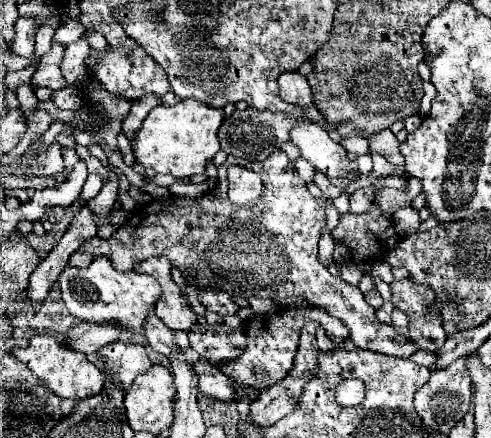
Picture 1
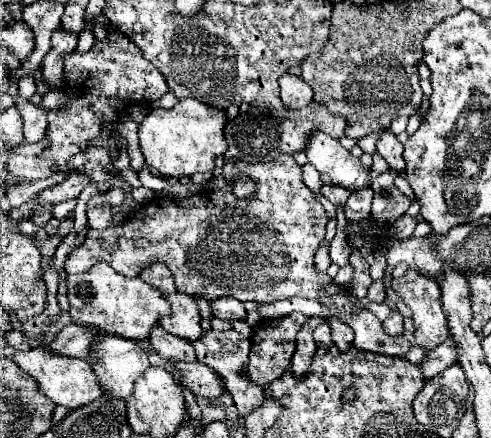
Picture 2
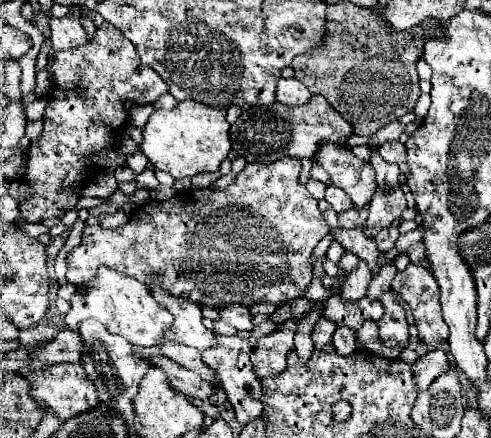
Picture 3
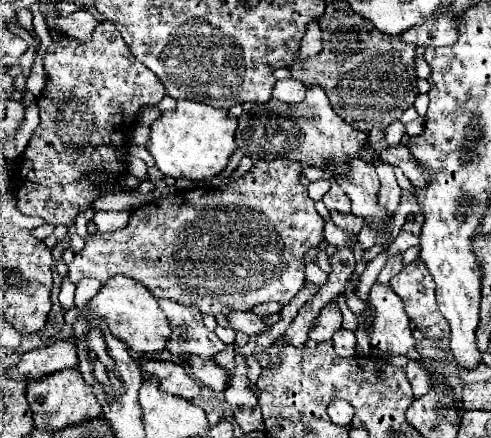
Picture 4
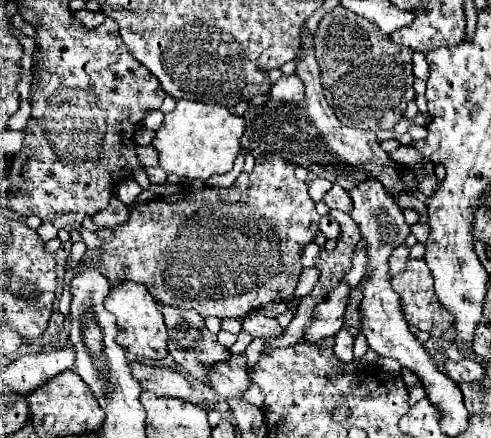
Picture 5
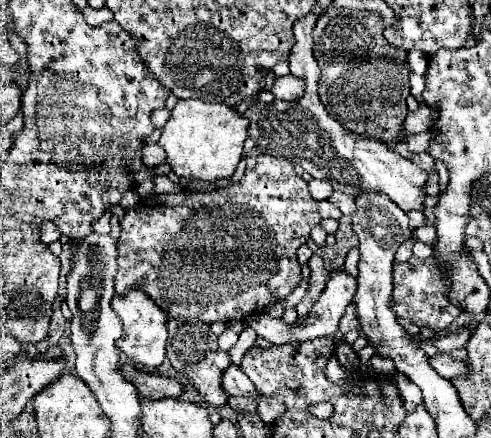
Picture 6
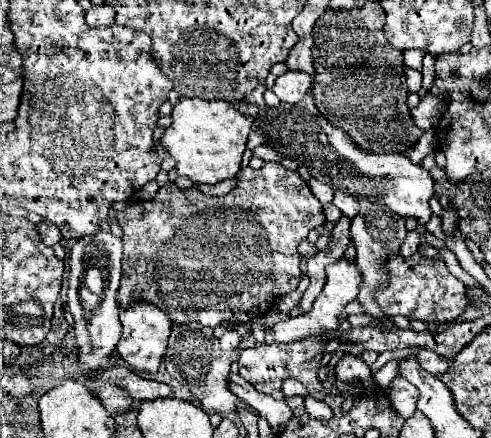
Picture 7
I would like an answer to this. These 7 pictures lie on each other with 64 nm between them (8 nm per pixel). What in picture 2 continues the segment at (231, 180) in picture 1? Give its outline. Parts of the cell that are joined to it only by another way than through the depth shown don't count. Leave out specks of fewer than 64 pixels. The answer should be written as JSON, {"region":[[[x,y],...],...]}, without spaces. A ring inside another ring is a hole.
{"region":[[[236,176],[232,182],[232,192],[236,198],[248,198],[256,192],[256,182],[248,180],[246,176]]]}

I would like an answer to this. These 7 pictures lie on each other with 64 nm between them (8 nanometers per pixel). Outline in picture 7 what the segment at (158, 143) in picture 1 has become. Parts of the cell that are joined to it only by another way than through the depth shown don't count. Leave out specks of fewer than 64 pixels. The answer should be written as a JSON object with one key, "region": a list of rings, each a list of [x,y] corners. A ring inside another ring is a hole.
{"region":[[[180,98],[180,102],[172,110],[172,124],[164,130],[160,144],[176,160],[178,176],[186,176],[198,184],[216,184],[216,182],[222,182],[238,174],[250,130],[252,130],[252,118],[250,116],[246,118],[228,102],[222,102],[222,100],[208,102],[202,98]]]}

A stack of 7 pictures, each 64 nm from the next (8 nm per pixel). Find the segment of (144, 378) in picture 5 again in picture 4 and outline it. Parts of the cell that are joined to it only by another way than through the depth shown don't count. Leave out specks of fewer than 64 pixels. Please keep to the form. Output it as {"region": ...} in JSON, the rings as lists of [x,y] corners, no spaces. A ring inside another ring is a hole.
{"region":[[[140,356],[138,362],[142,366],[144,378],[156,376],[160,380],[160,390],[182,396],[186,400],[194,400],[200,396],[202,386],[194,378],[190,378],[180,364],[174,364],[170,360],[154,360],[148,356]]]}

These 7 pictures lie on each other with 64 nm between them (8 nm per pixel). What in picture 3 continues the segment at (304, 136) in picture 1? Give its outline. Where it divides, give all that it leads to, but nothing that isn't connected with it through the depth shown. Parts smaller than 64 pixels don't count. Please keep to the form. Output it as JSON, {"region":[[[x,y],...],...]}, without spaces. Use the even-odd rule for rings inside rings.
{"region":[[[322,144],[312,162],[328,172],[332,184],[342,188],[356,208],[362,208],[372,200],[376,188],[374,168],[372,164],[356,158],[352,150],[336,148],[336,144]]]}

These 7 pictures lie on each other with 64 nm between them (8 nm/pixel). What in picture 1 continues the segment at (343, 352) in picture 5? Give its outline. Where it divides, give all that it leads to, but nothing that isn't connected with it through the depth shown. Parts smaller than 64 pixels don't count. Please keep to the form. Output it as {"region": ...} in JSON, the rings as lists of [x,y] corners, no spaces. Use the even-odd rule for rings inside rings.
{"region":[[[306,308],[306,310],[276,310],[276,312],[268,312],[268,314],[256,314],[254,318],[250,318],[246,322],[244,334],[246,334],[246,348],[242,352],[240,358],[230,360],[230,364],[216,364],[216,368],[220,368],[226,376],[230,376],[236,384],[246,386],[246,388],[254,388],[254,390],[264,390],[270,388],[274,382],[282,380],[284,376],[288,376],[296,350],[298,350],[298,342],[300,342],[300,328],[308,322],[318,322],[328,336],[340,344],[348,338],[348,328],[344,328],[344,324],[340,324],[340,320],[336,320],[334,316],[330,316],[328,312],[324,312],[322,308]]]}

